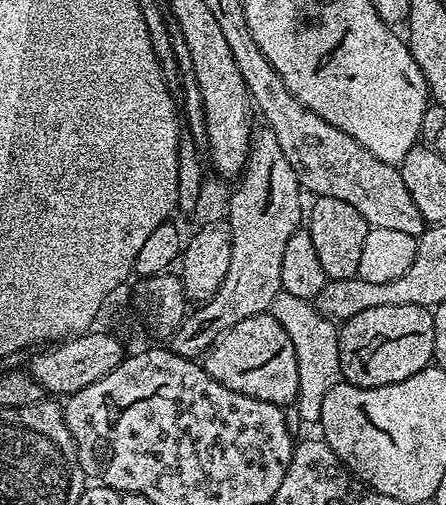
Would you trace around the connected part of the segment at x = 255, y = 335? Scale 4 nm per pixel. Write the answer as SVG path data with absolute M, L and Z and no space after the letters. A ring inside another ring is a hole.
M270 311L253 314L253 318L229 326L203 353L201 363L221 386L229 386L229 390L237 390L237 394L249 394L249 398L261 398L261 402L280 406L294 405L297 398L297 350L293 350L285 326L281 326Z

